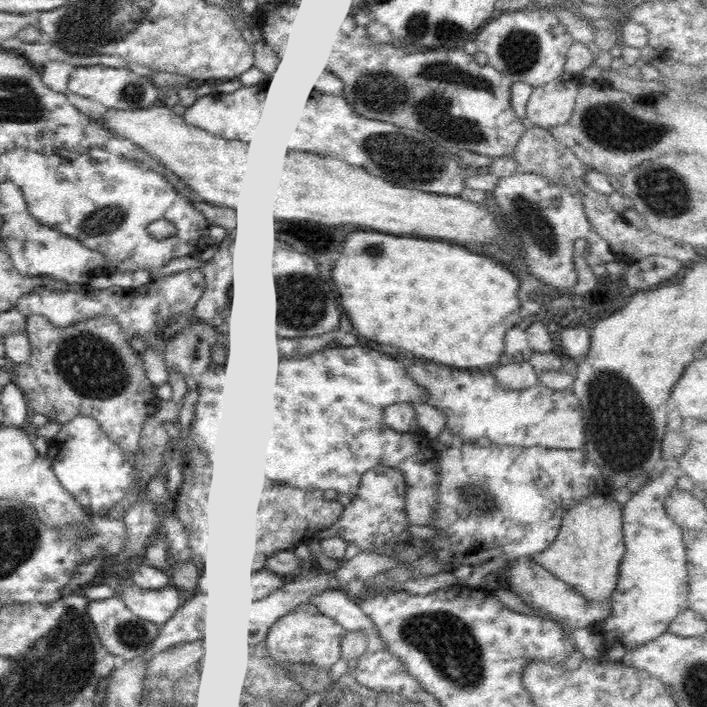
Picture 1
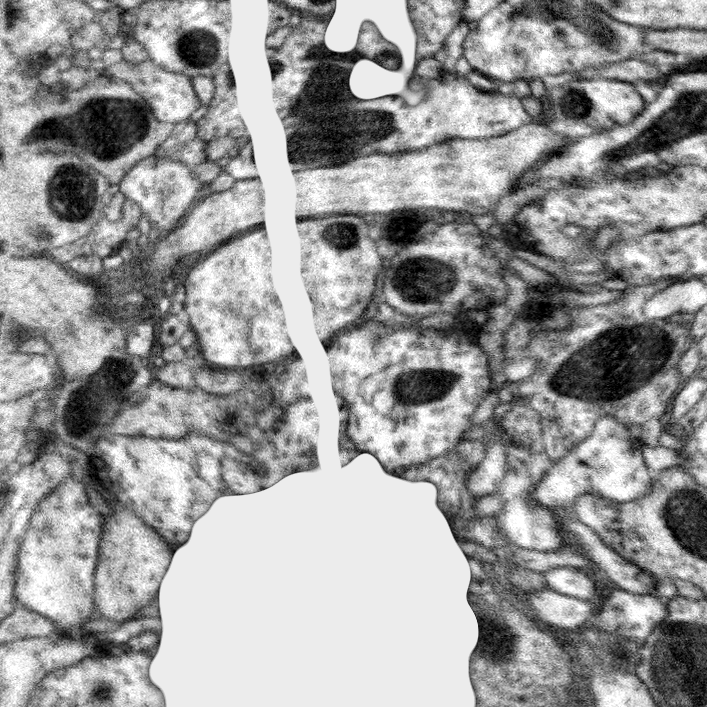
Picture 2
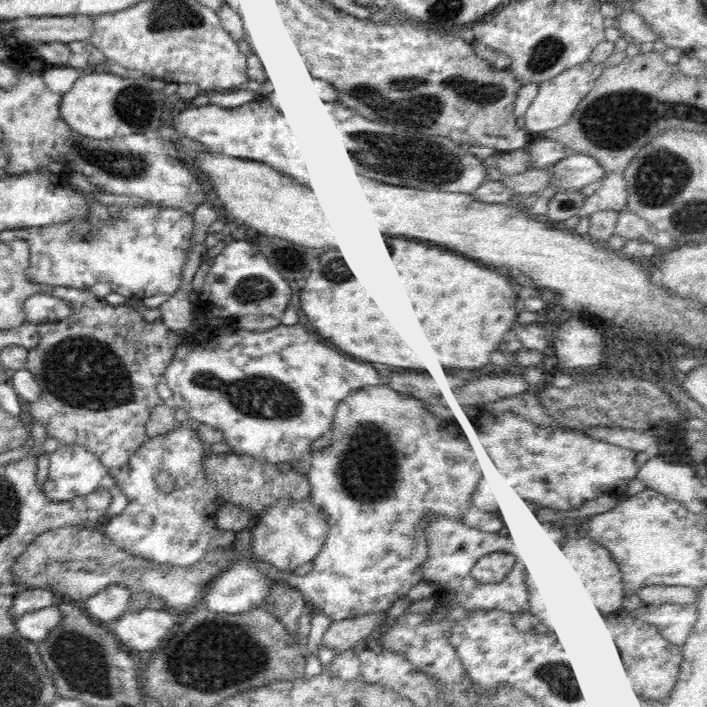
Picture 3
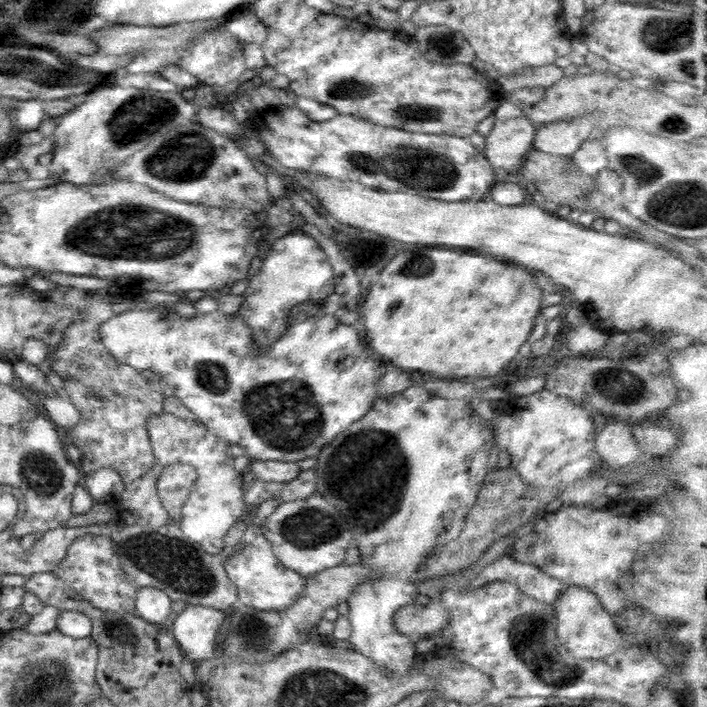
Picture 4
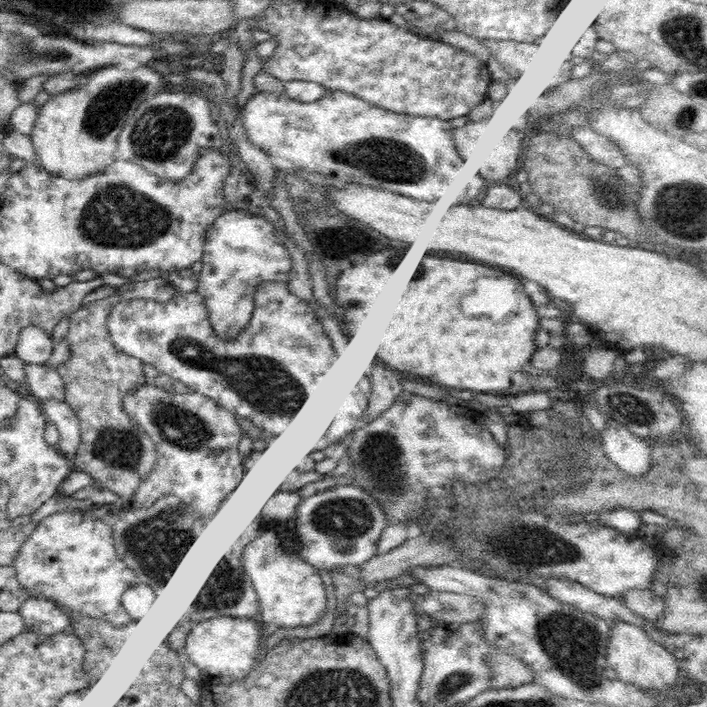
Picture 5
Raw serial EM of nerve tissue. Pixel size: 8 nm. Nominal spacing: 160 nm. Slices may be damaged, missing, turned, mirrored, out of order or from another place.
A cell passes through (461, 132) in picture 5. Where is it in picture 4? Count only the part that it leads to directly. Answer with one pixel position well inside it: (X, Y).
(511, 137)

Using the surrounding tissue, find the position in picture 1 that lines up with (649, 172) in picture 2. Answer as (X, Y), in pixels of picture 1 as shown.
(76, 163)

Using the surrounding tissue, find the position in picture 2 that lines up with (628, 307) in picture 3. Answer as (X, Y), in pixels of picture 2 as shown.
(99, 308)

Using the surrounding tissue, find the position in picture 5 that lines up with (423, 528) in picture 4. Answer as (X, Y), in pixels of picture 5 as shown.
(438, 523)

